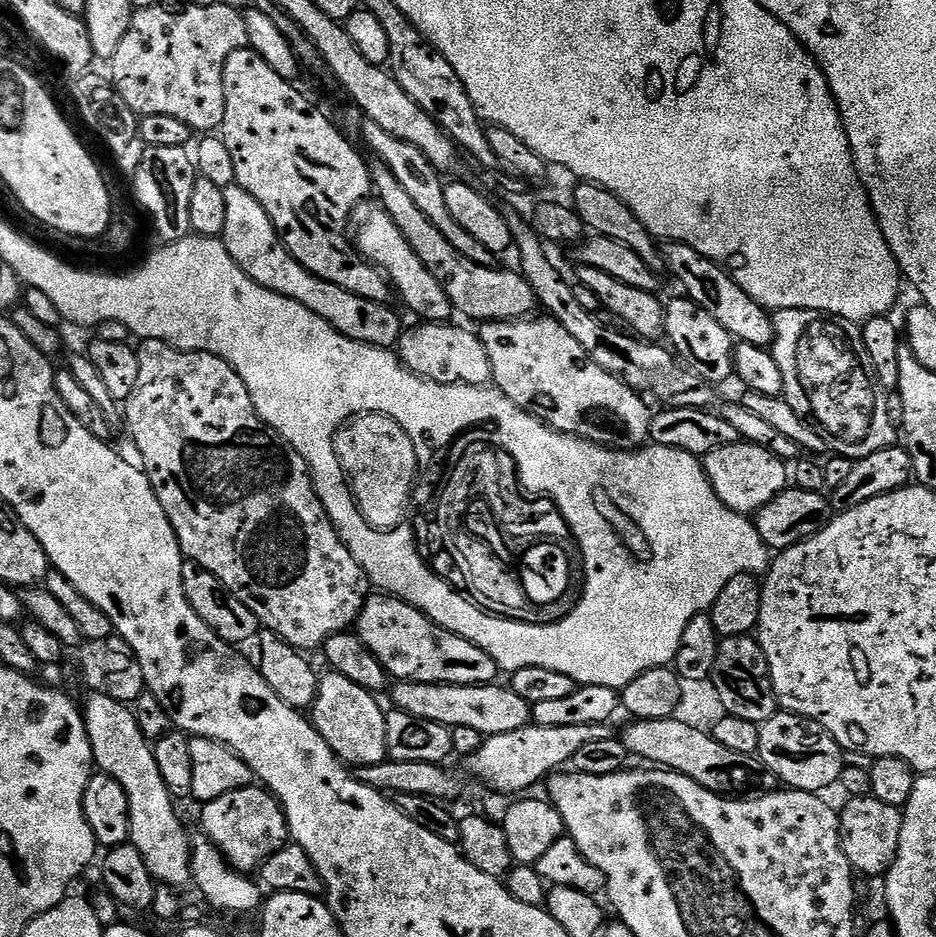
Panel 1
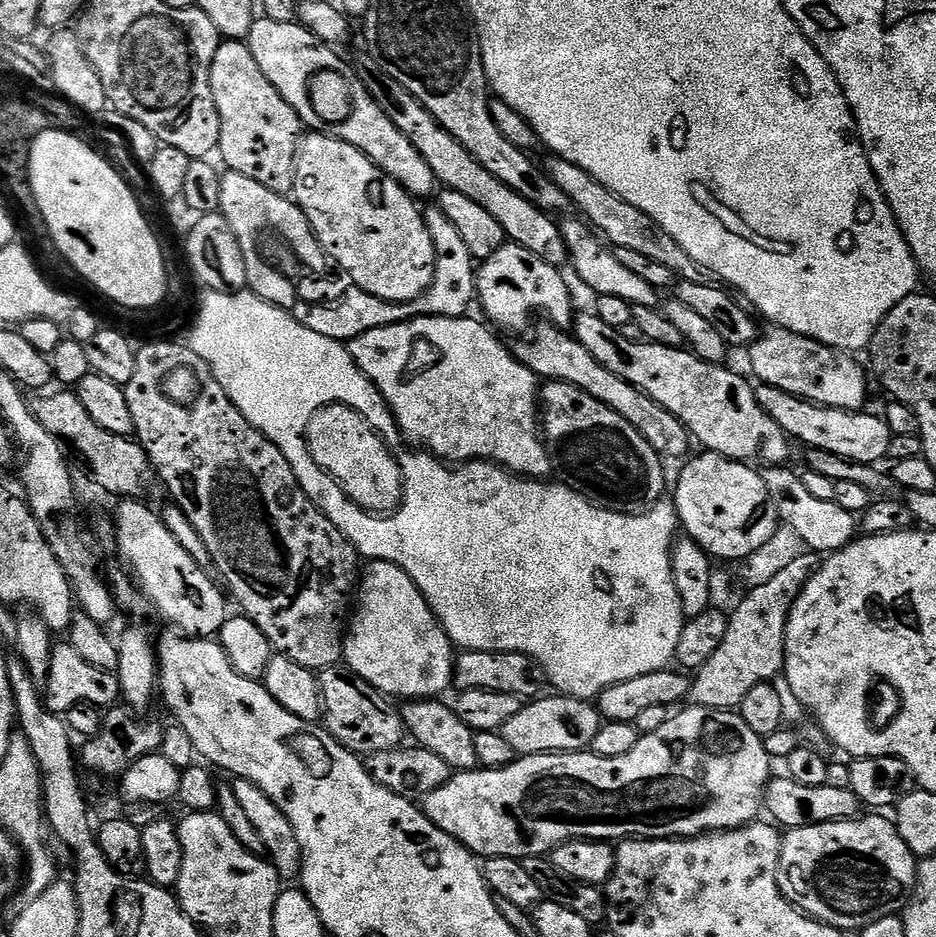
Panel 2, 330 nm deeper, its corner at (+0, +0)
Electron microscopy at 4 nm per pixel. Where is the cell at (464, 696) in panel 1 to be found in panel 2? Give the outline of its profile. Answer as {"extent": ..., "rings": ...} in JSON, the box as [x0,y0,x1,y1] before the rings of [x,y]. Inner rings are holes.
{"extent":[502,694,602,756],"rings":[[[567,694],[548,695],[541,695],[539,698],[525,703],[524,708],[518,710],[518,714],[514,714],[514,718],[510,718],[510,722],[504,724],[502,731],[506,742],[510,742],[510,746],[514,746],[514,750],[520,756],[543,756],[546,752],[563,754],[565,752],[582,752],[591,749],[594,742],[594,734],[598,734],[602,723],[602,717],[597,705]]]}

